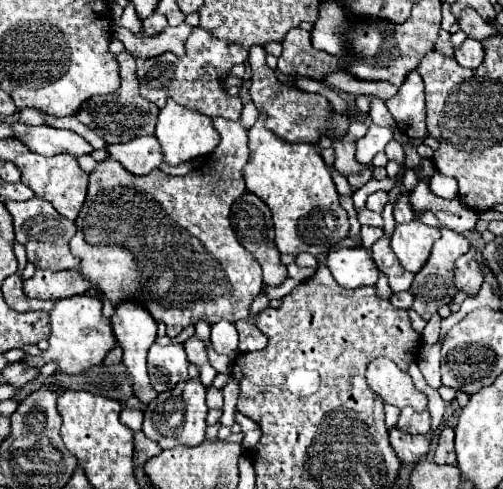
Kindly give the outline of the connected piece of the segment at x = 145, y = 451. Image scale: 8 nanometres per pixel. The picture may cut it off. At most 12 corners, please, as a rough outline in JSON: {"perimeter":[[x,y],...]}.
{"perimeter":[[134,433],[136,467],[146,459],[158,455],[162,449],[158,443],[146,439],[144,433]]}

